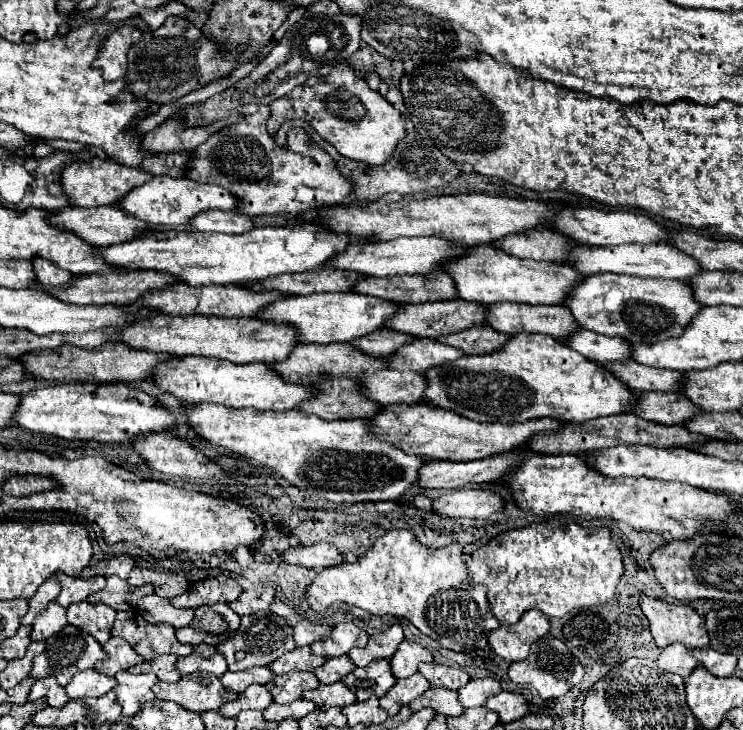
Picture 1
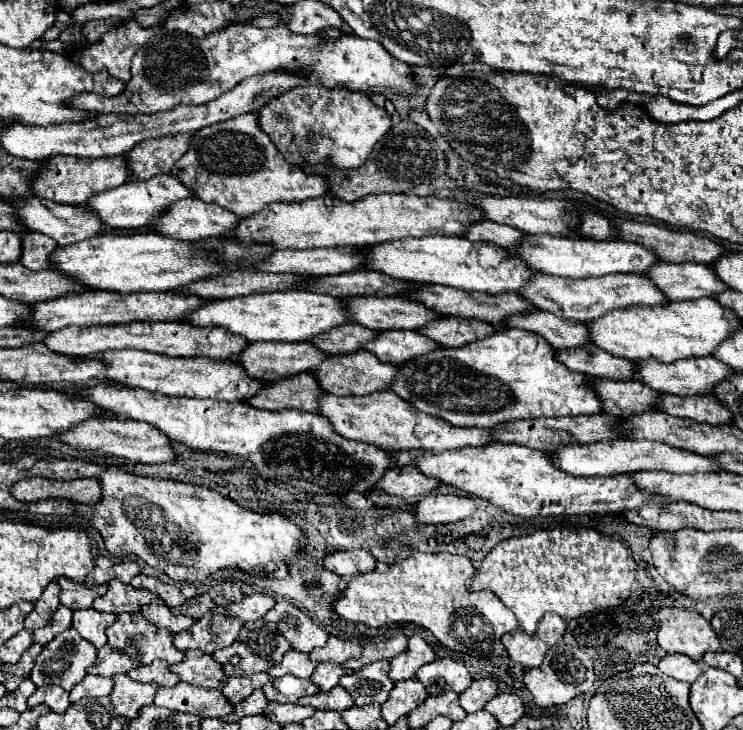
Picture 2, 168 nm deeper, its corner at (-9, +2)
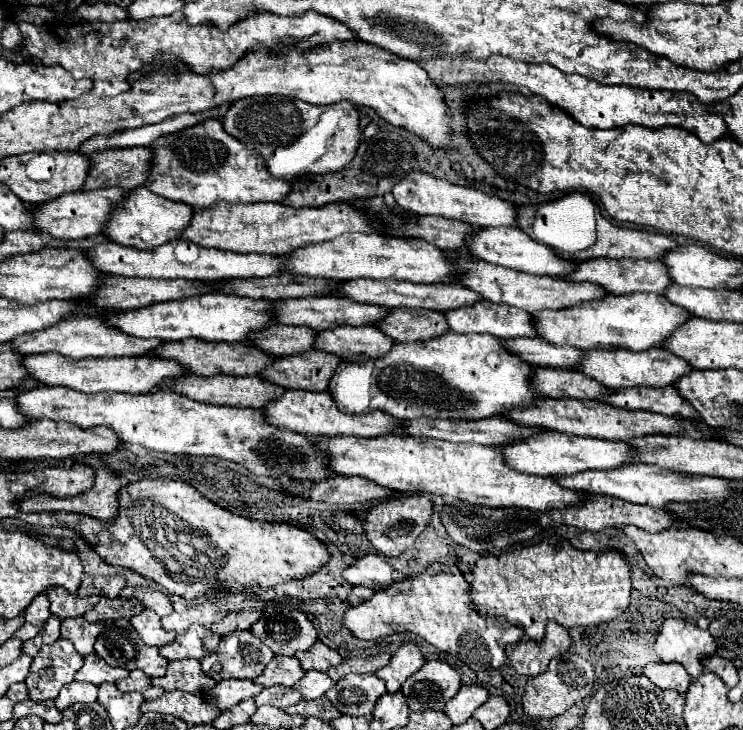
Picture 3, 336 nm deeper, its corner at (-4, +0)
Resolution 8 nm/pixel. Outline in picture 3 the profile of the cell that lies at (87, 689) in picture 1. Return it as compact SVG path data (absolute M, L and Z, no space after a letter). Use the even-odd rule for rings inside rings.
M70 682L66 684L58 698L56 698L56 708L58 710L64 710L68 708L70 704L76 704L76 702L94 702L96 700L96 694L98 694L98 686L96 684L90 684L90 682Z

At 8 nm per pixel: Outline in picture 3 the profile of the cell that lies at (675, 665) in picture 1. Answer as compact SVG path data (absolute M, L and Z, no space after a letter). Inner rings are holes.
M658 662L644 668L644 674L660 688L672 688L678 692L686 692L692 678L684 670L684 666L674 662Z

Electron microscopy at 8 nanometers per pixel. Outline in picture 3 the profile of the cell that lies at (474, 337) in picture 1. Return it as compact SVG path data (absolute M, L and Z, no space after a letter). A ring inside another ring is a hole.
M398 308L392 310L392 320L386 320L380 326L382 332L396 338L396 342L426 342L444 336L450 328L446 316L442 312L432 310L412 310L412 308Z

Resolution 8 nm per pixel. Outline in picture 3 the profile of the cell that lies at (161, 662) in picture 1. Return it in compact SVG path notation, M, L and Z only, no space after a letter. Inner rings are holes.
M132 670L132 672L128 674L128 678L118 680L116 686L118 686L122 692L134 692L134 690L138 690L138 692L142 692L142 696L144 696L146 700L158 698L158 696L164 694L164 688L154 686L154 684L152 684L152 678L150 678L148 674L144 674L142 670Z

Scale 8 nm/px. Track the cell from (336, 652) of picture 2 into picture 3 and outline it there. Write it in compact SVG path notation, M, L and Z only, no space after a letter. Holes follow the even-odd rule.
M320 640L310 650L298 652L296 658L300 660L304 670L320 670L320 672L326 672L330 666L338 666L342 662L342 656L336 650L322 644Z

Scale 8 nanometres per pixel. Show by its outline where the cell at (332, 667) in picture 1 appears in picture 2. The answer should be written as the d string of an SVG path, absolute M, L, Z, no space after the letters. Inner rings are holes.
M325 662L325 664L317 664L313 676L311 676L311 682L319 686L321 692L327 692L331 688L337 686L339 678L349 674L349 670L345 670L343 666L339 664L331 664L331 662Z

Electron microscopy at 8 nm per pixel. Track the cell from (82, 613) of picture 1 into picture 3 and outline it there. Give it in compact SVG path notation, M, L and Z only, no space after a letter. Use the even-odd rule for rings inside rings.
M84 618L62 620L62 638L68 638L82 656L94 652L92 646L98 634L100 634L100 626L86 622Z

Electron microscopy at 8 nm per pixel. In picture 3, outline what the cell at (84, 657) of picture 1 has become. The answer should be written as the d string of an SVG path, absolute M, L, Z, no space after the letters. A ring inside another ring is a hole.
M56 640L54 644L44 644L30 664L30 674L24 680L28 686L28 696L34 702L54 700L62 686L74 680L74 674L84 664L84 656L72 648L70 640Z

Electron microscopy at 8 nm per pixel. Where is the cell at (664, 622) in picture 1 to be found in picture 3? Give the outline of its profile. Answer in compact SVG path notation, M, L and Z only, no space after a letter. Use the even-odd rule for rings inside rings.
M668 618L656 638L656 654L664 662L680 662L692 678L702 672L700 660L716 652L716 642L708 630L680 618Z

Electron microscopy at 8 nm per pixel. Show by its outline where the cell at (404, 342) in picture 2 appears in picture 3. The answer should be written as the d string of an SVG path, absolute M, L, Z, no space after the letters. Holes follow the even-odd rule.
M334 328L324 330L320 338L316 338L318 350L332 352L344 360L360 354L368 358L382 358L394 344L396 340L388 338L380 328Z

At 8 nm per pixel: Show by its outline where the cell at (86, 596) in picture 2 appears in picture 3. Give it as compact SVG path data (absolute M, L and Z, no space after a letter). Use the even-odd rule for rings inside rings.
M52 586L46 590L48 598L50 598L50 612L64 618L74 618L74 616L82 616L88 608L92 608L100 596L86 596L80 598L76 594L66 592L60 586Z

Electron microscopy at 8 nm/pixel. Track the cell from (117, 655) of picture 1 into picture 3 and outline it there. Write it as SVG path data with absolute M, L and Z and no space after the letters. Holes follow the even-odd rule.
M88 654L84 658L84 666L76 672L76 680L82 682L92 682L92 684L102 684L102 682L116 682L120 678L126 678L128 670L124 668L112 668L108 666L100 656Z

